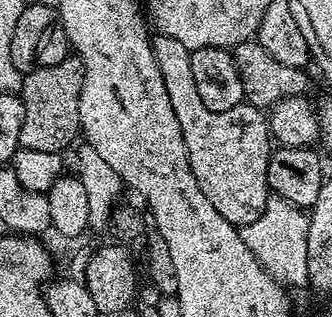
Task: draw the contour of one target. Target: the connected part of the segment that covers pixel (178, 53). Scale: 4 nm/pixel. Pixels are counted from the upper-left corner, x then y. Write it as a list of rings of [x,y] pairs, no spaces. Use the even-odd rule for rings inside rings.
[[[161,35],[155,36],[152,44],[164,87],[168,89],[168,103],[172,103],[172,111],[176,111],[176,123],[182,128],[184,147],[200,191],[204,191],[208,203],[236,227],[259,219],[272,196],[268,183],[272,138],[267,114],[249,103],[232,107],[232,111],[208,111],[192,80],[192,50],[177,39]]]

